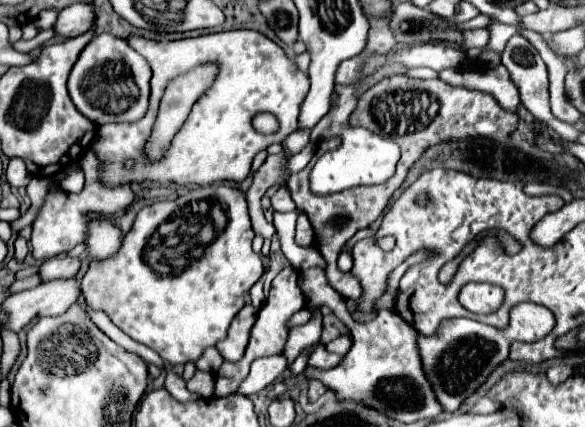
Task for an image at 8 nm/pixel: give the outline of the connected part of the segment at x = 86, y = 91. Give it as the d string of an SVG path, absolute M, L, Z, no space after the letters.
M102 33L96 35L80 53L68 79L68 91L76 109L96 125L120 121L134 123L148 111L150 77L150 65L124 39Z

